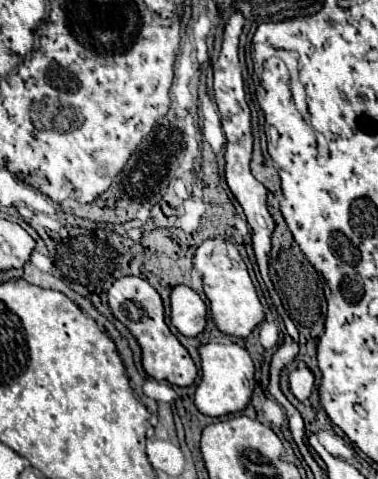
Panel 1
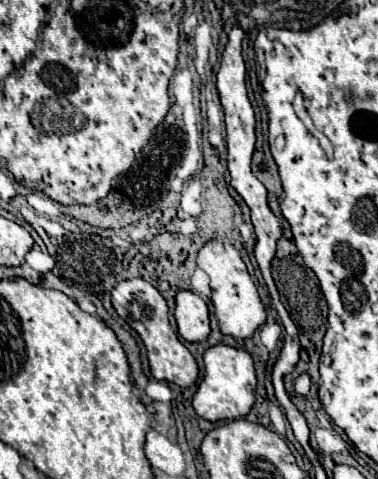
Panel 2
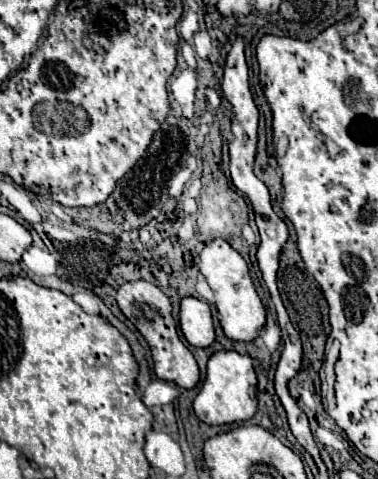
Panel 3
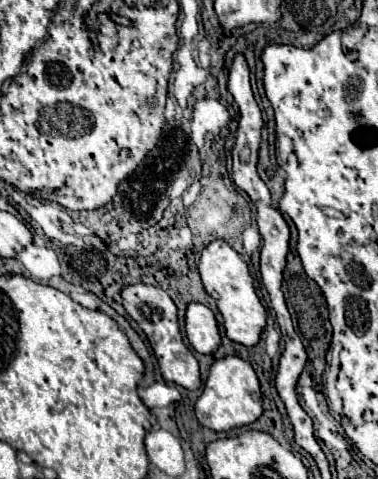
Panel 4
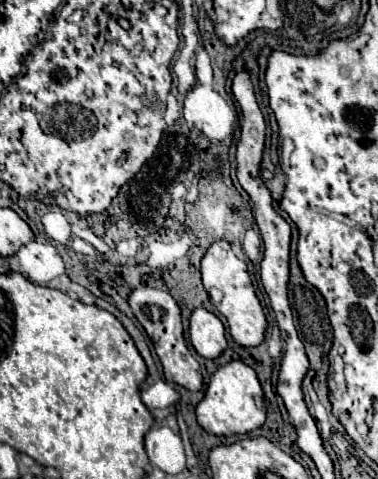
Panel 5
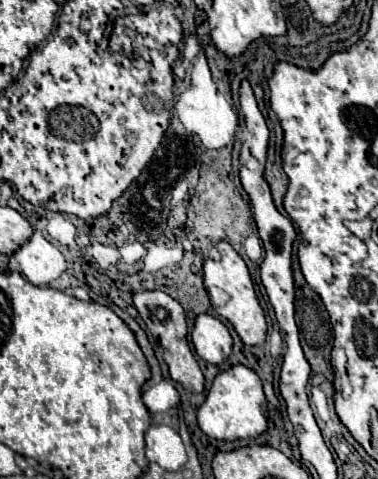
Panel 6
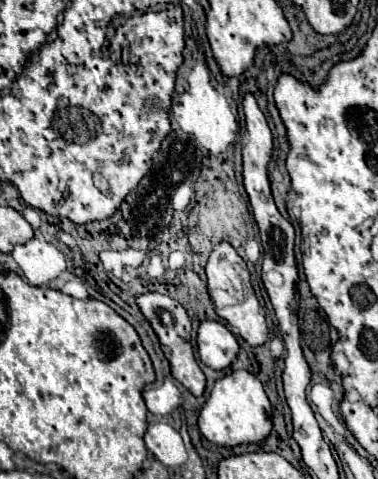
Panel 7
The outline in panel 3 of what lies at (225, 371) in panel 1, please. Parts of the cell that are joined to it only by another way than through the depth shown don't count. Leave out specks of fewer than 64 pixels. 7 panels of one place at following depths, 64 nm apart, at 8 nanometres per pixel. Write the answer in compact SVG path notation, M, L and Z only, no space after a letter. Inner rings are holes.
M220 350L214 352L208 360L206 380L194 398L194 412L196 416L210 424L222 426L232 422L244 422L254 416L258 406L256 400L256 372L252 366L252 358L248 354L238 354L236 350Z

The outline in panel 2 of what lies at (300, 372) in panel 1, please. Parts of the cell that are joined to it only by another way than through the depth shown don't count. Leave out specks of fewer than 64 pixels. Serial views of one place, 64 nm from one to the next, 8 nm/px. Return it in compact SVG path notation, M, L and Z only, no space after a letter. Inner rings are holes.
M300 374L300 376L294 380L294 390L296 390L296 394L306 396L306 394L310 392L310 384L312 384L310 376L308 376L308 374Z

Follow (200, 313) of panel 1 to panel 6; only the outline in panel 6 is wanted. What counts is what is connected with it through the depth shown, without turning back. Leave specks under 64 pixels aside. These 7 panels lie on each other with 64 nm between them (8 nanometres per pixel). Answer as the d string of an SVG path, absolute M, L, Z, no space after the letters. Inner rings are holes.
M198 314L192 330L196 354L212 364L224 362L232 352L232 336L228 328L210 314Z

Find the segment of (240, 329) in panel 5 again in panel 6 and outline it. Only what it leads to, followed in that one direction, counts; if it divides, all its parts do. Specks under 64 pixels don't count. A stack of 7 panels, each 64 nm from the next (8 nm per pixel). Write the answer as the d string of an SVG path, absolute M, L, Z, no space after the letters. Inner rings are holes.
M226 240L218 242L216 250L220 252L220 258L218 260L208 258L204 262L204 268L202 268L204 270L204 286L206 288L220 288L230 296L228 302L218 308L218 314L232 324L232 328L236 330L240 340L244 344L250 344L250 346L262 344L264 338L266 338L266 318L264 318L262 306L258 304L258 298L256 298L254 284L252 284L250 272L246 268L246 262L240 258L240 254Z

